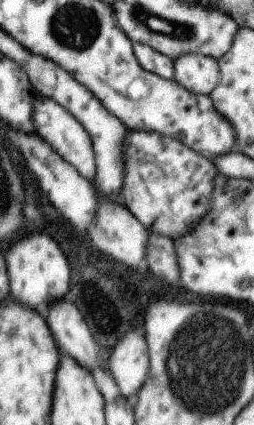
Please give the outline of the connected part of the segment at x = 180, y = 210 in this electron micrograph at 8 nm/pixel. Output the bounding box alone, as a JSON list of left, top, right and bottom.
[124,130,220,238]

